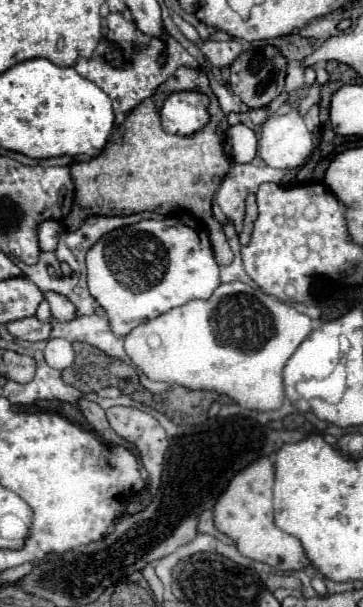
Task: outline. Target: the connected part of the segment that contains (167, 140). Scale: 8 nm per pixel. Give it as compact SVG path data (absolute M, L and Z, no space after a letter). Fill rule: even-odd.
M180 67L156 93L144 99L136 109L132 109L124 123L112 133L108 145L98 157L90 161L80 161L70 165L70 175L74 179L76 197L74 209L64 219L66 231L76 231L84 219L92 215L112 217L112 215L132 215L142 211L154 211L168 215L172 211L186 211L192 217L200 219L210 235L212 251L218 265L230 265L234 255L228 247L228 239L222 231L222 225L212 217L212 195L216 193L220 181L230 169L230 159L224 153L222 139L228 129L226 115L218 107L218 99L210 89L210 81L202 69ZM174 91L200 91L210 97L210 121L204 131L194 133L192 137L170 135L160 125L160 109L164 99Z

